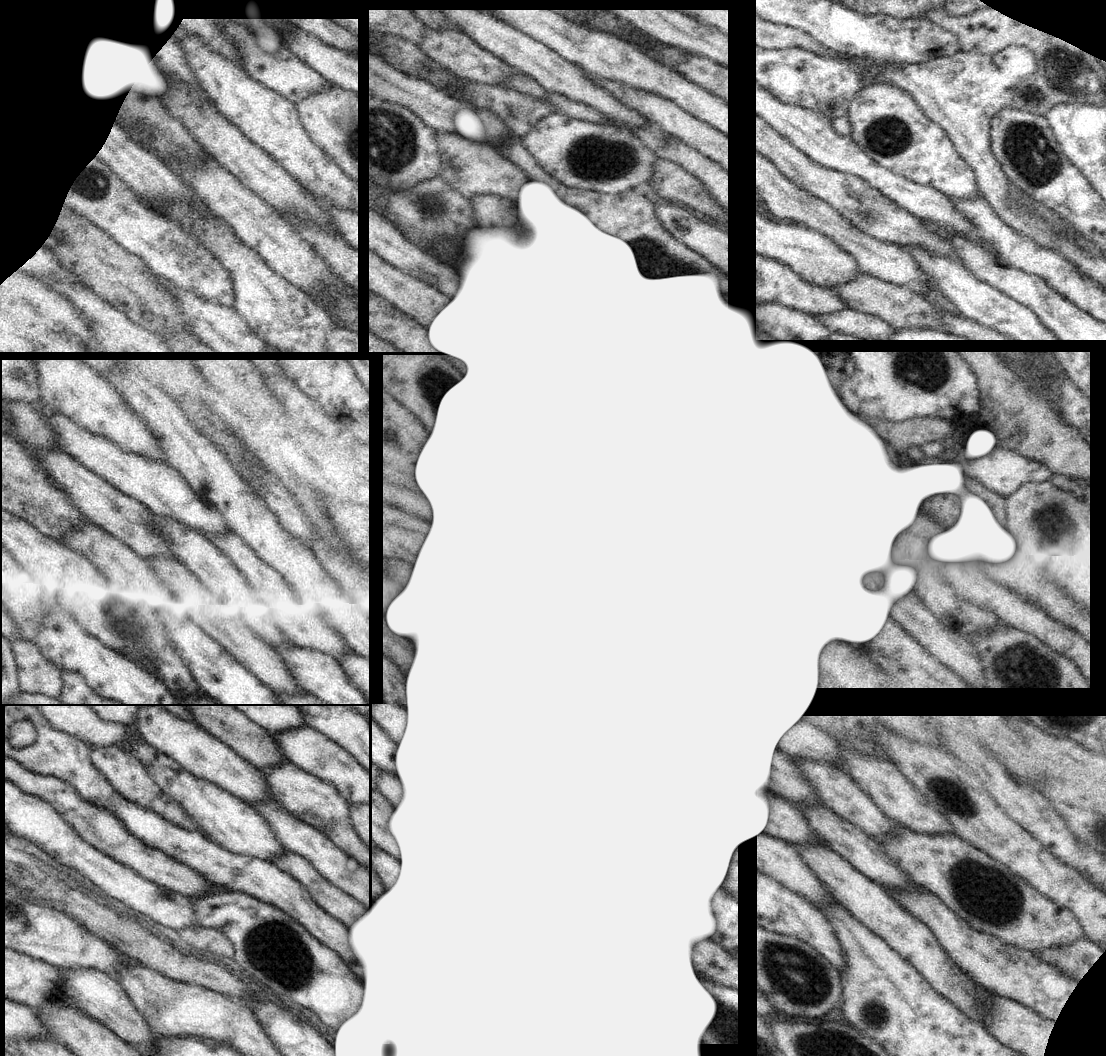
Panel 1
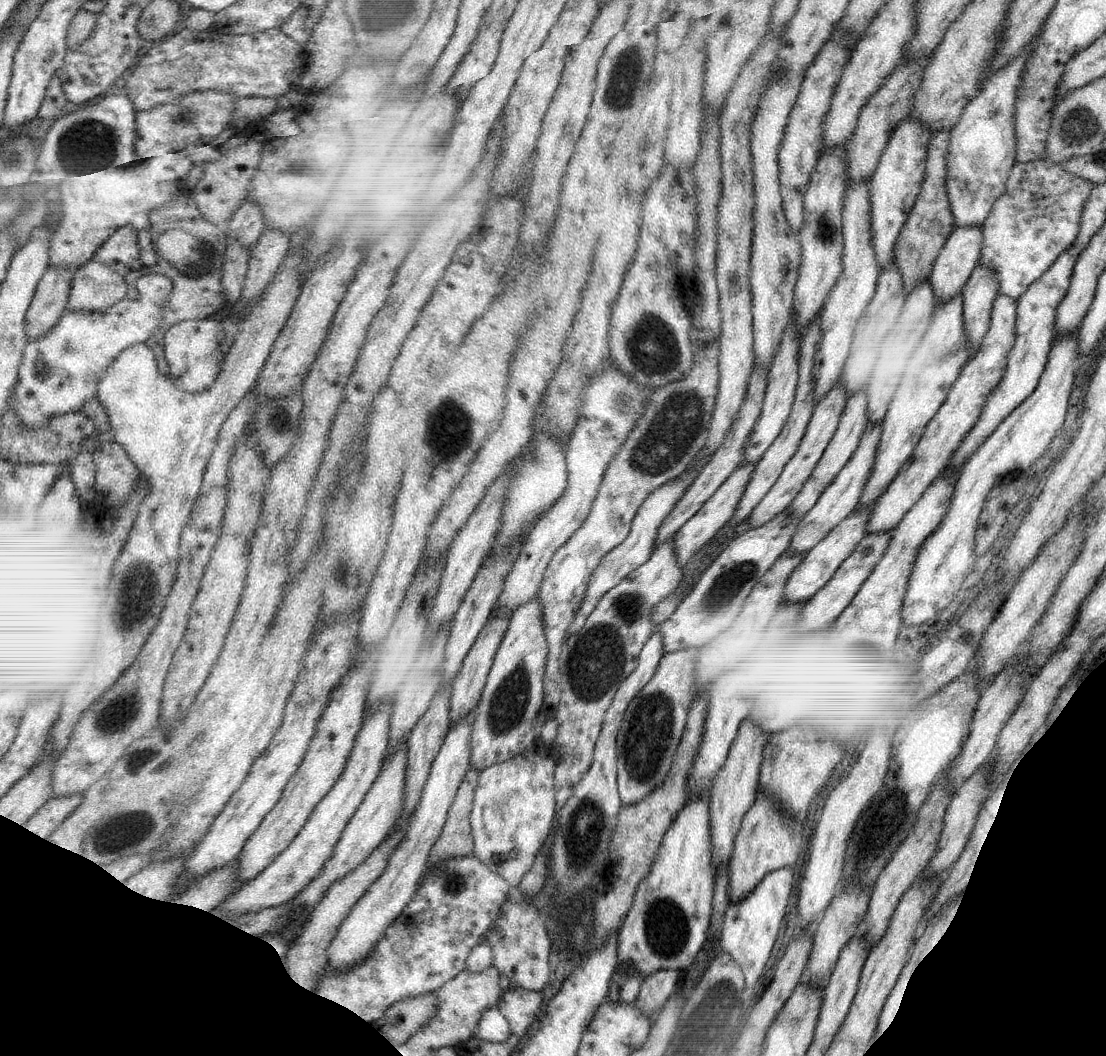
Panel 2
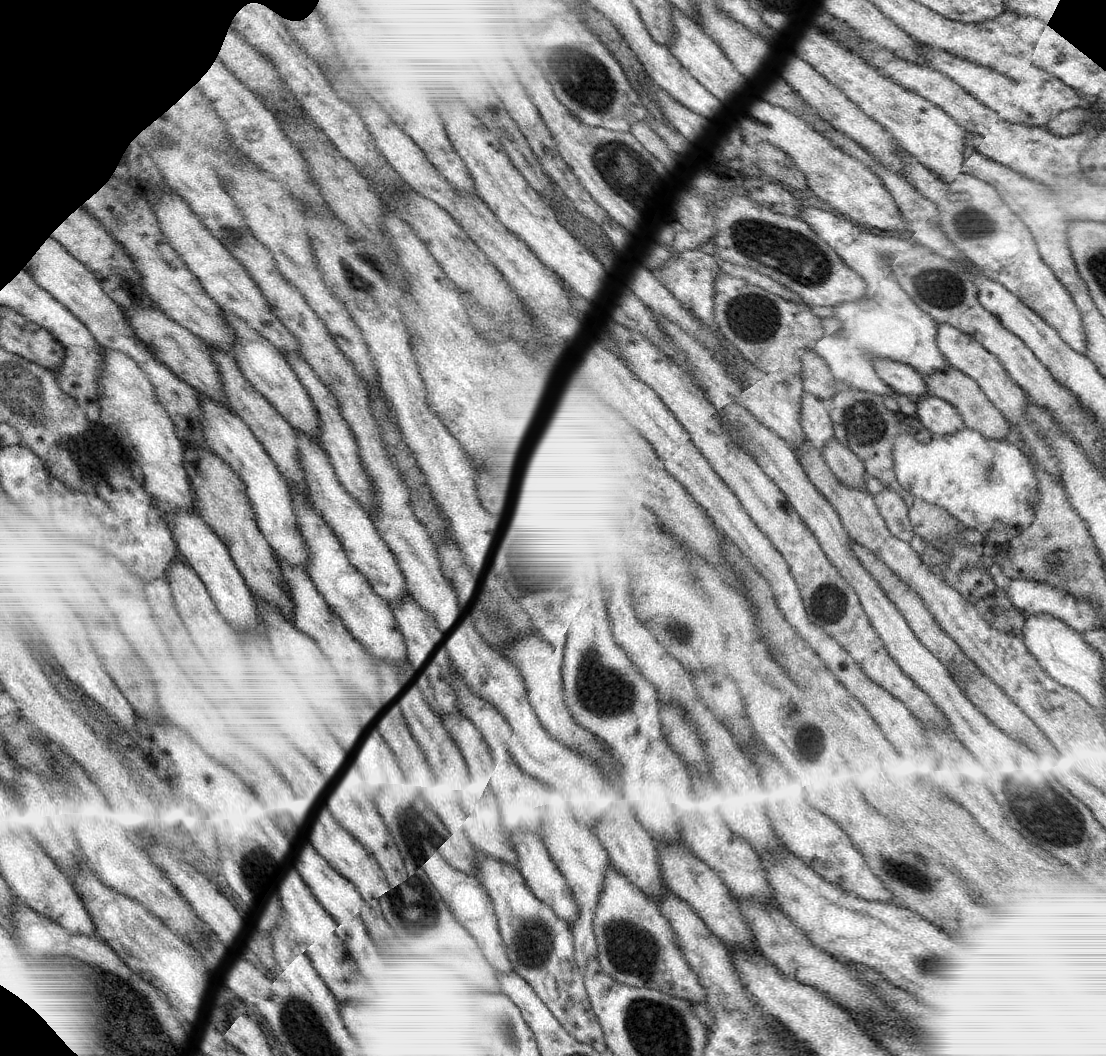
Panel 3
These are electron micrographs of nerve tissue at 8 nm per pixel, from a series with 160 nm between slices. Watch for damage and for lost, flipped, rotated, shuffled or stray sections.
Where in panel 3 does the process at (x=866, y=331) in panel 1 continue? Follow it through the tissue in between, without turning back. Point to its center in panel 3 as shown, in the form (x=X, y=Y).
(x=938, y=415)

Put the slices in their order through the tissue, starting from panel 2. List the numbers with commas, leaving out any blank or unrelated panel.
2, 3, 1

